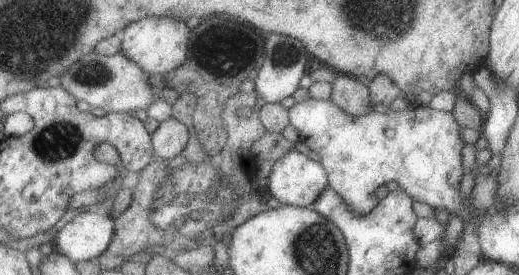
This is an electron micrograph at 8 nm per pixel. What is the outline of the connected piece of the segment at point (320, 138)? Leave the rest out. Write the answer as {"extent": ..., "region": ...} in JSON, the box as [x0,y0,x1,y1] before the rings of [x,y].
{"extent":[289,99,475,223],"region":[[[308,99],[303,103],[295,102],[289,109],[291,124],[299,131],[300,140],[320,154],[324,168],[328,171],[329,186],[338,194],[347,206],[352,207],[355,215],[366,214],[375,208],[378,200],[374,190],[386,182],[397,182],[402,190],[413,200],[424,202],[432,209],[444,209],[449,215],[458,215],[462,223],[475,213],[470,210],[469,198],[463,202],[458,197],[458,183],[462,178],[462,160],[460,150],[464,143],[458,135],[461,129],[451,113],[437,111],[429,106],[421,107],[417,103],[402,111],[375,111],[362,116],[352,116],[338,108],[331,100]]]}

